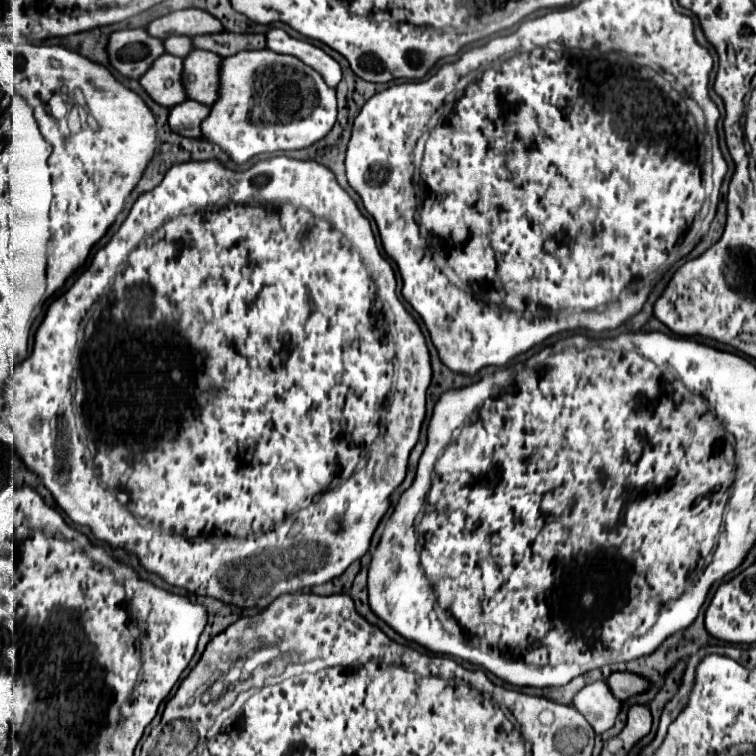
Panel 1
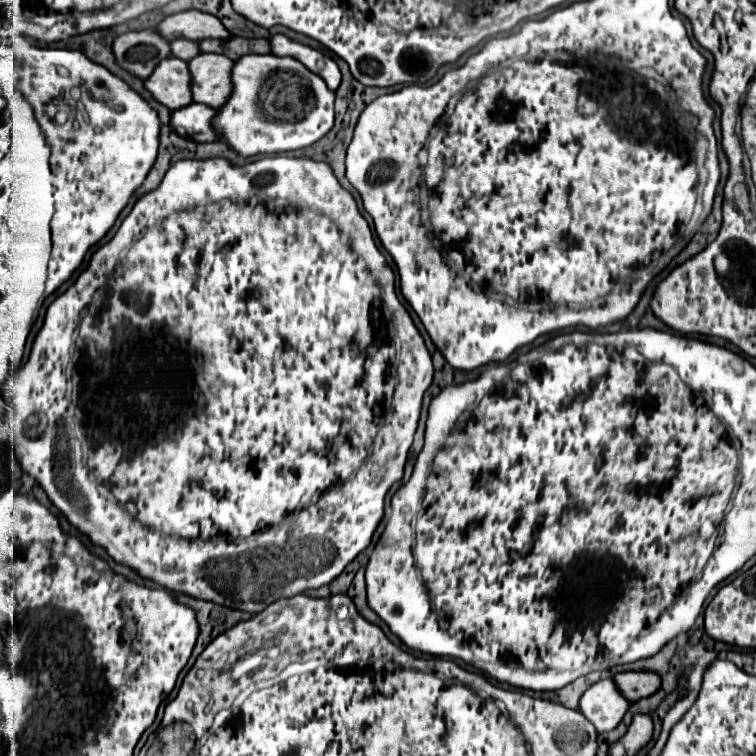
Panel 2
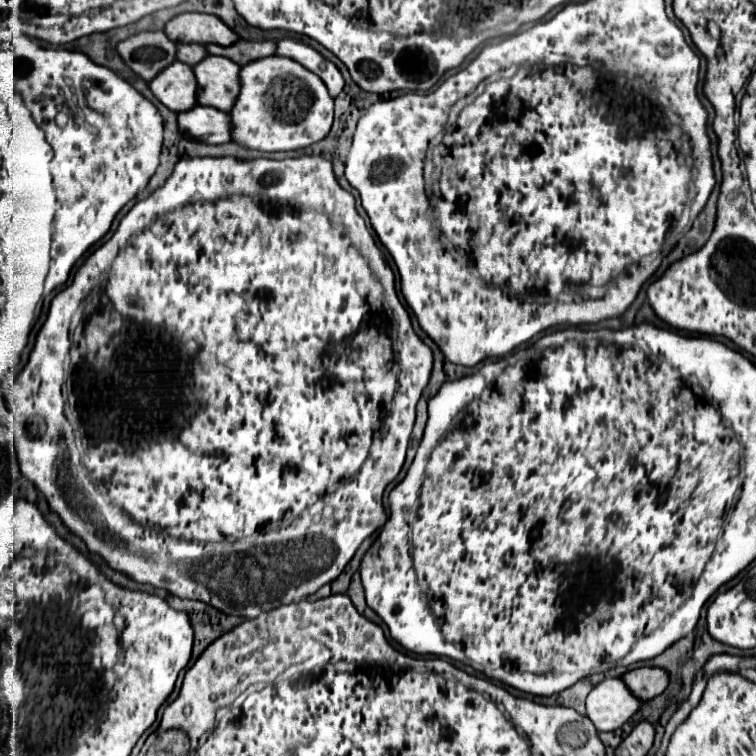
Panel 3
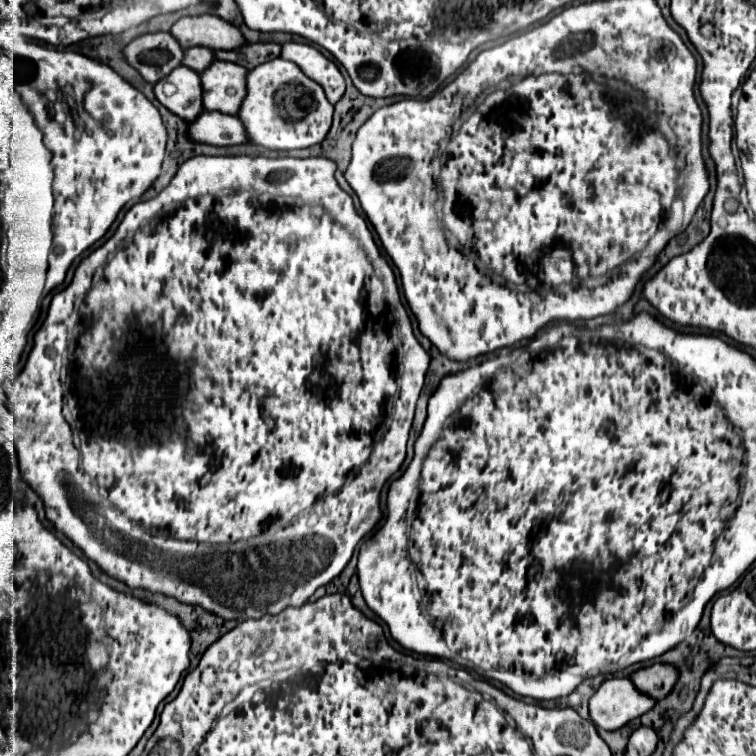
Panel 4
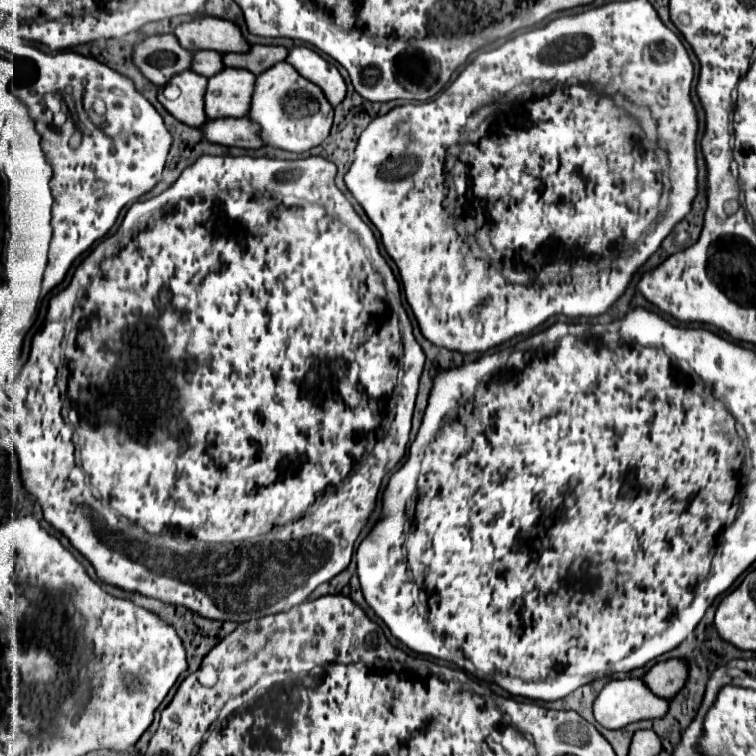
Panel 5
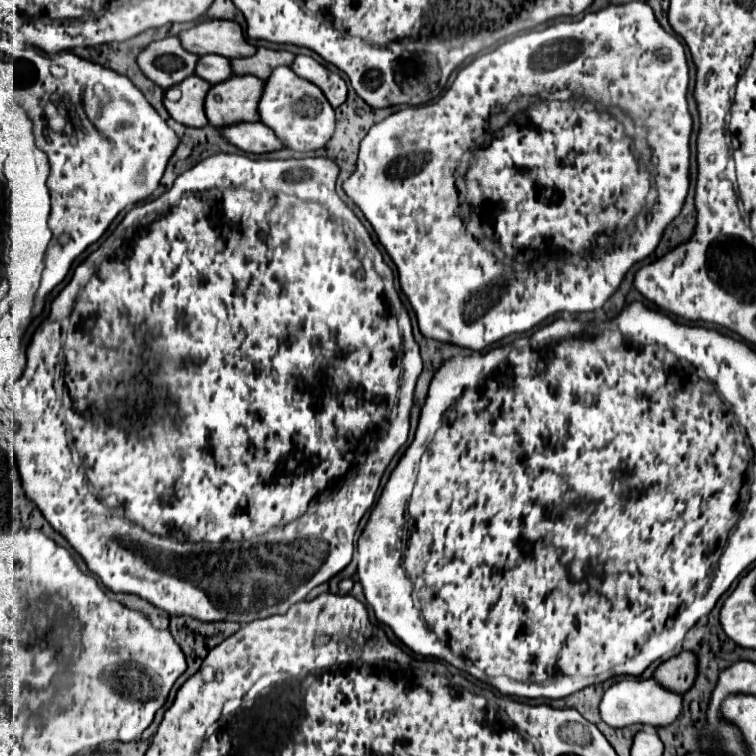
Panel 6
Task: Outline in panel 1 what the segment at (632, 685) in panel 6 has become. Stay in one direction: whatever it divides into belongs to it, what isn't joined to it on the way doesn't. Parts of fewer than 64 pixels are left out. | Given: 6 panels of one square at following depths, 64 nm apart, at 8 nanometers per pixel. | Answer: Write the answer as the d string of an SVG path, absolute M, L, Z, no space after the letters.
M606 682L586 684L572 700L574 708L588 720L596 734L606 732L614 726L620 710L620 700L616 700L606 686Z

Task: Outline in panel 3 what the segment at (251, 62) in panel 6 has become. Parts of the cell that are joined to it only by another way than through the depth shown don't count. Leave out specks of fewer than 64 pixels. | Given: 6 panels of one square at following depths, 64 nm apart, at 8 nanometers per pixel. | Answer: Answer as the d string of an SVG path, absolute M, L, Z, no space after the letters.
M238 40L232 46L218 46L218 44L206 44L208 54L214 56L226 56L236 64L246 64L252 58L264 58L272 56L276 52L274 42L248 42L248 40Z

